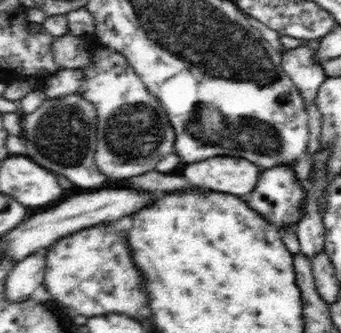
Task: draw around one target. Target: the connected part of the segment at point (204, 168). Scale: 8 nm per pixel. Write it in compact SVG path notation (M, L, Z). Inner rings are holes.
M212 157L194 165L186 165L184 179L190 185L222 191L230 195L244 195L255 188L261 168L251 161L234 157Z

